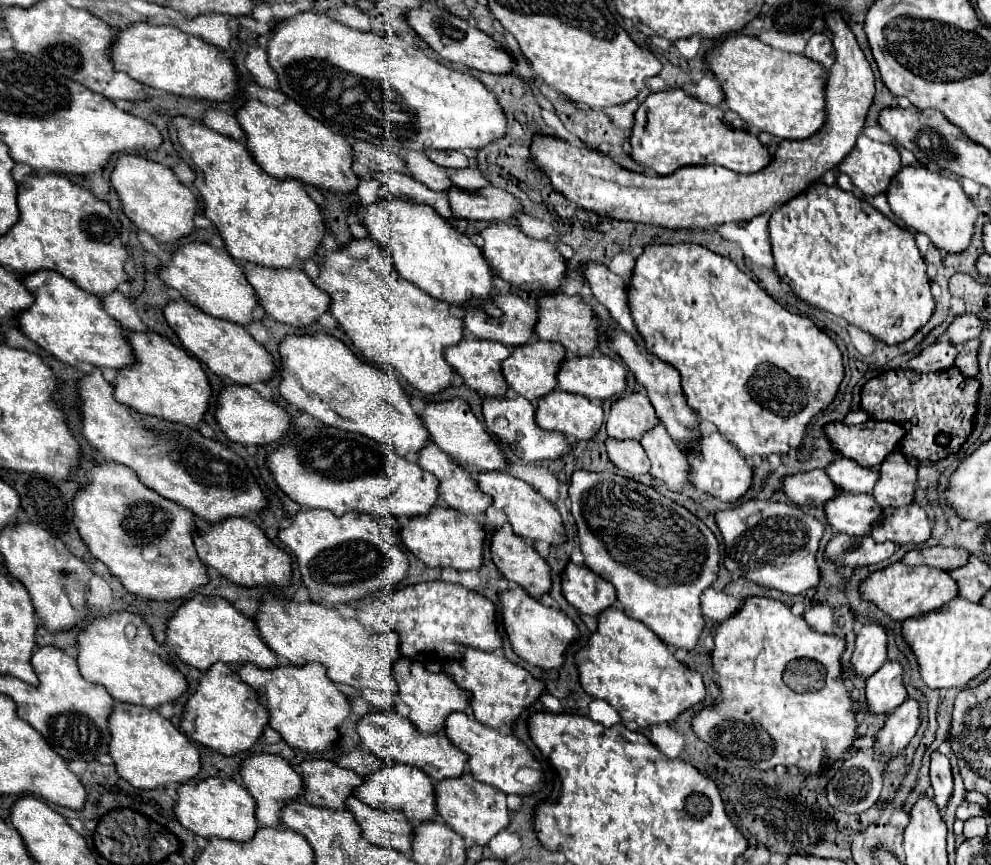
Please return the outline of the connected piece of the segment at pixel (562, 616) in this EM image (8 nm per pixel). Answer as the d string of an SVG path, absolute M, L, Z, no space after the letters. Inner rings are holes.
M522 587L500 593L500 601L502 601L504 629L506 629L506 635L510 637L514 653L526 663L536 665L540 669L562 667L566 649L580 639L580 631L574 625L574 621L560 609L544 607L538 599L532 599L528 593L524 593Z

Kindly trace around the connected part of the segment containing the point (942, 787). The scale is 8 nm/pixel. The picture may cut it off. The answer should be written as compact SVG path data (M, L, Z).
M932 753L930 781L932 781L932 789L934 789L934 801L936 801L938 809L944 811L946 805L948 805L948 799L952 795L954 783L952 783L950 761L944 755L940 755L940 753Z

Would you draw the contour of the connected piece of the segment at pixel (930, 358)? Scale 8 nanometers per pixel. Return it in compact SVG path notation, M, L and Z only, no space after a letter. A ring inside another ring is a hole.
M948 337L936 341L934 345L926 347L920 355L910 359L910 369L920 371L920 373L930 373L930 371L944 371L954 365L956 355L960 353L958 345L952 345Z

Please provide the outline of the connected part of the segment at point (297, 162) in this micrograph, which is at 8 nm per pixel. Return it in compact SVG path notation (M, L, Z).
M256 83L246 87L246 105L238 111L238 123L242 125L248 151L258 165L272 177L294 177L304 185L318 187L330 193L352 193L358 187L358 177L352 171L352 145L340 135L332 133L322 121L310 117L296 101L284 97L280 91L270 91Z

